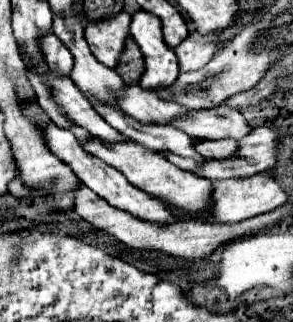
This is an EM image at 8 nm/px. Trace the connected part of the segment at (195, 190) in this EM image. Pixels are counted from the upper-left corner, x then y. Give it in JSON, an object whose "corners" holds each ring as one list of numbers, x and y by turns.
{"corners":[[95,137,95,141,87,141,87,145,83,145,83,149,93,153,95,157,103,159,111,167,119,169,131,185,143,189,147,195,157,197,165,203,171,203,177,209,183,209,195,217,203,217,207,213,207,207,211,201,211,181,175,167,161,153,143,149,143,145,135,145,135,141,123,141,123,145,107,145,107,141,99,141,97,137]]}

